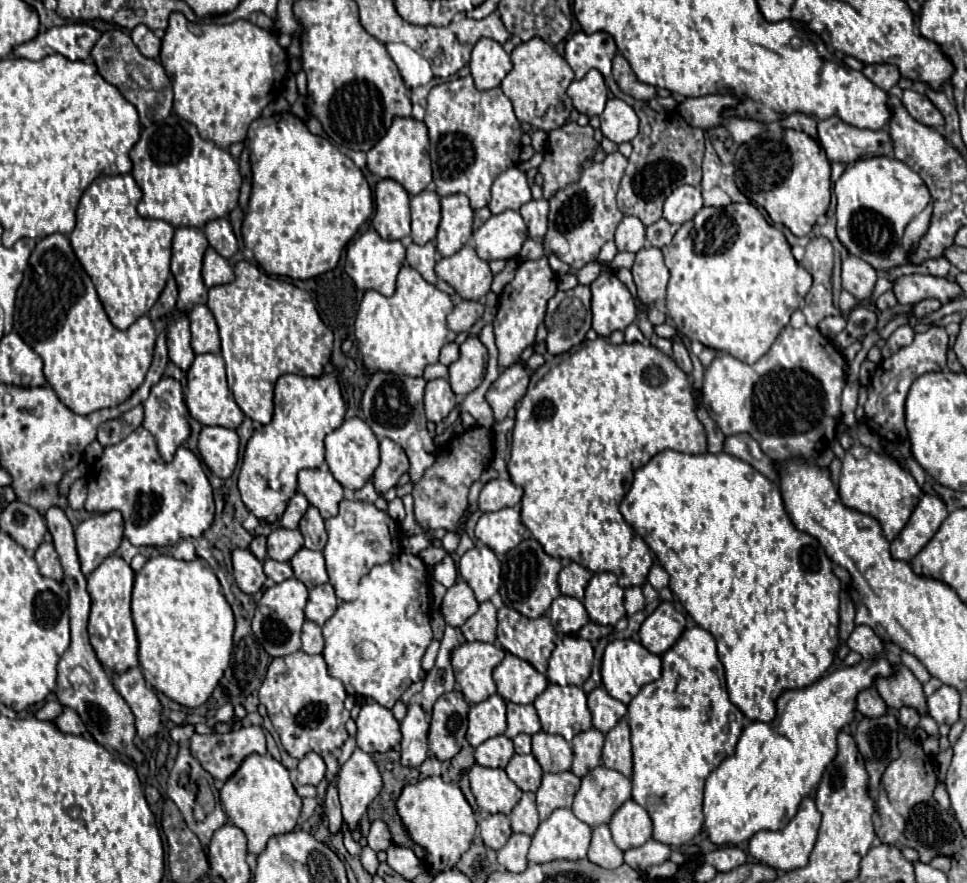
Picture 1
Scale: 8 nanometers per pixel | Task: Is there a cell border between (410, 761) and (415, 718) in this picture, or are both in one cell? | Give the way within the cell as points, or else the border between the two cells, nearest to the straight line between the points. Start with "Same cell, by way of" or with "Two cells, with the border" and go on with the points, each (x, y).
Same cell, by way of (423, 741)

